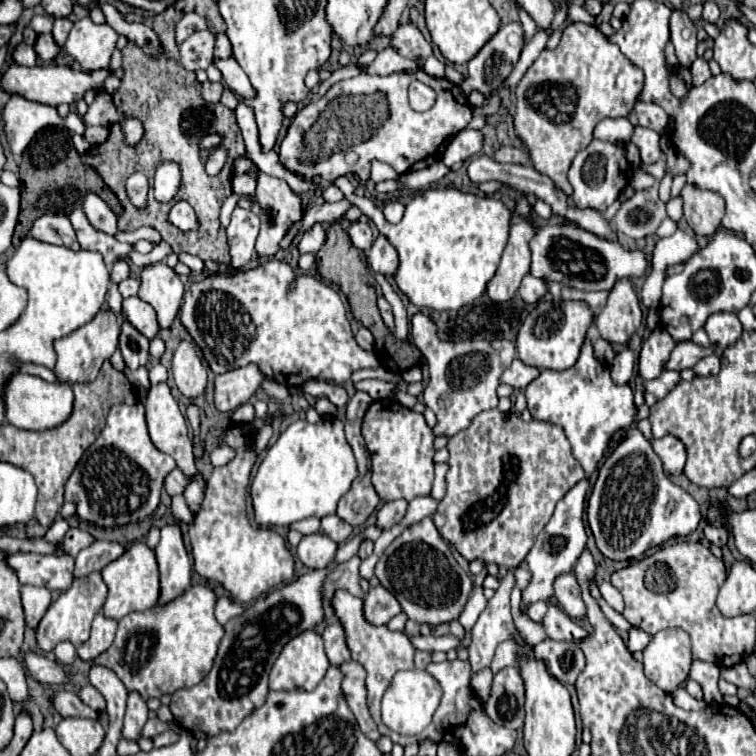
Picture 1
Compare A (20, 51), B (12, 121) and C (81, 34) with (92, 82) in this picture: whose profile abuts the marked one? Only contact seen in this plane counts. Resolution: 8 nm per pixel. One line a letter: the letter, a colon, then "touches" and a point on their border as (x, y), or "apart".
A: touches (25, 65)
B: touches (32, 100)
C: touches (95, 69)

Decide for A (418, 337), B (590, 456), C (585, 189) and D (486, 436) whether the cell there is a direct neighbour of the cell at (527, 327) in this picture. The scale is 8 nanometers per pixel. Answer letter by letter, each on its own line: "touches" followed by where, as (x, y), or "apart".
A: touches (515, 348)
B: touches (571, 365)
C: apart
D: apart

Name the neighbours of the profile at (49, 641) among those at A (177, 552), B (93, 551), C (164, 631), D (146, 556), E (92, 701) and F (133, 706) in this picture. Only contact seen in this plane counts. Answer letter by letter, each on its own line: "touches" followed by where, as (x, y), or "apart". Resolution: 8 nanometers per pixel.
A: apart
B: touches (87, 573)
C: apart
D: touches (107, 590)
E: apart
F: apart

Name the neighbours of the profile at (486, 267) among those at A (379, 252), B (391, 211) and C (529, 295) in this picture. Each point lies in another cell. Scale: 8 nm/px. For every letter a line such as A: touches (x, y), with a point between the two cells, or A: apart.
A: touches (394, 249)
B: touches (391, 221)
C: apart

